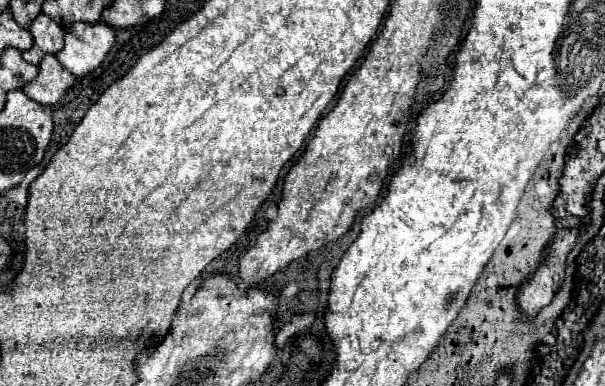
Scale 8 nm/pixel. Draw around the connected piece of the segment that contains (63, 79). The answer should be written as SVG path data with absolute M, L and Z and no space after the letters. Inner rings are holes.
M45 54L43 62L39 64L37 78L27 82L27 86L23 86L21 92L43 106L51 106L67 92L67 88L73 86L73 82L75 76L67 72L53 54Z

